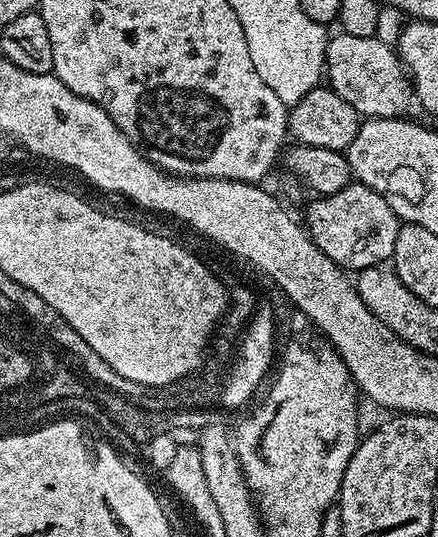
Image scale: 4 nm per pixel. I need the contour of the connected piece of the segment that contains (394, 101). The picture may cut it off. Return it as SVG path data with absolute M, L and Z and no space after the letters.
M337 32L325 43L325 64L327 67L327 85L334 90L347 104L357 109L362 119L366 118L396 118L399 112L405 112L409 102L414 101L415 95L411 85L411 79L394 47L383 40L367 36L347 36Z

